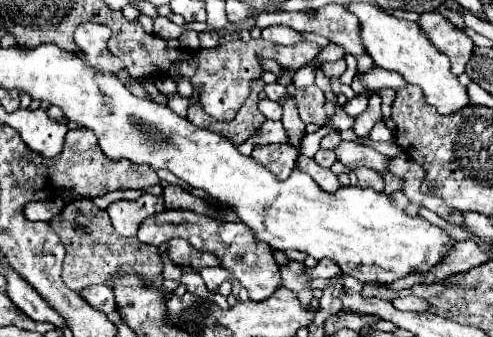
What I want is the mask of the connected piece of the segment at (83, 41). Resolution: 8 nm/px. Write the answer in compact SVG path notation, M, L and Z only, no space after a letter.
M82 23L74 33L74 41L86 53L88 63L112 73L112 61L120 59L108 51L106 47L108 39L110 39L110 29L98 23Z

